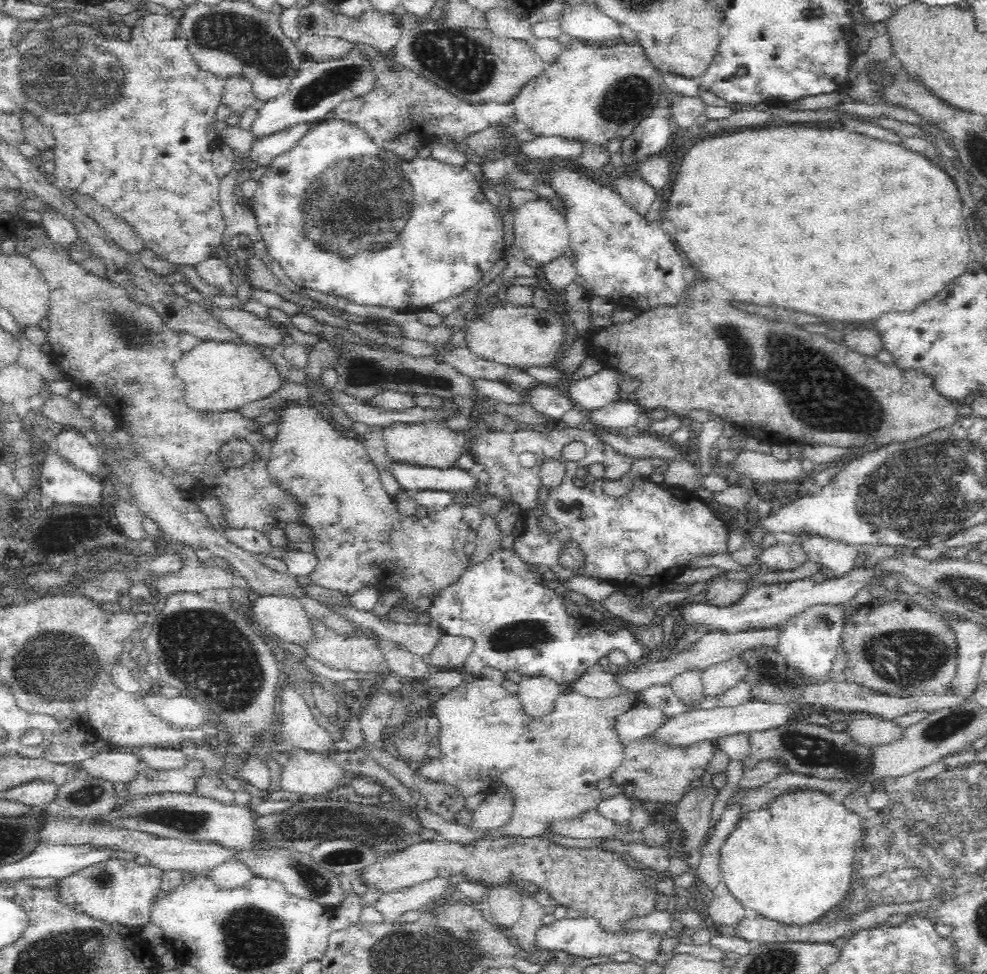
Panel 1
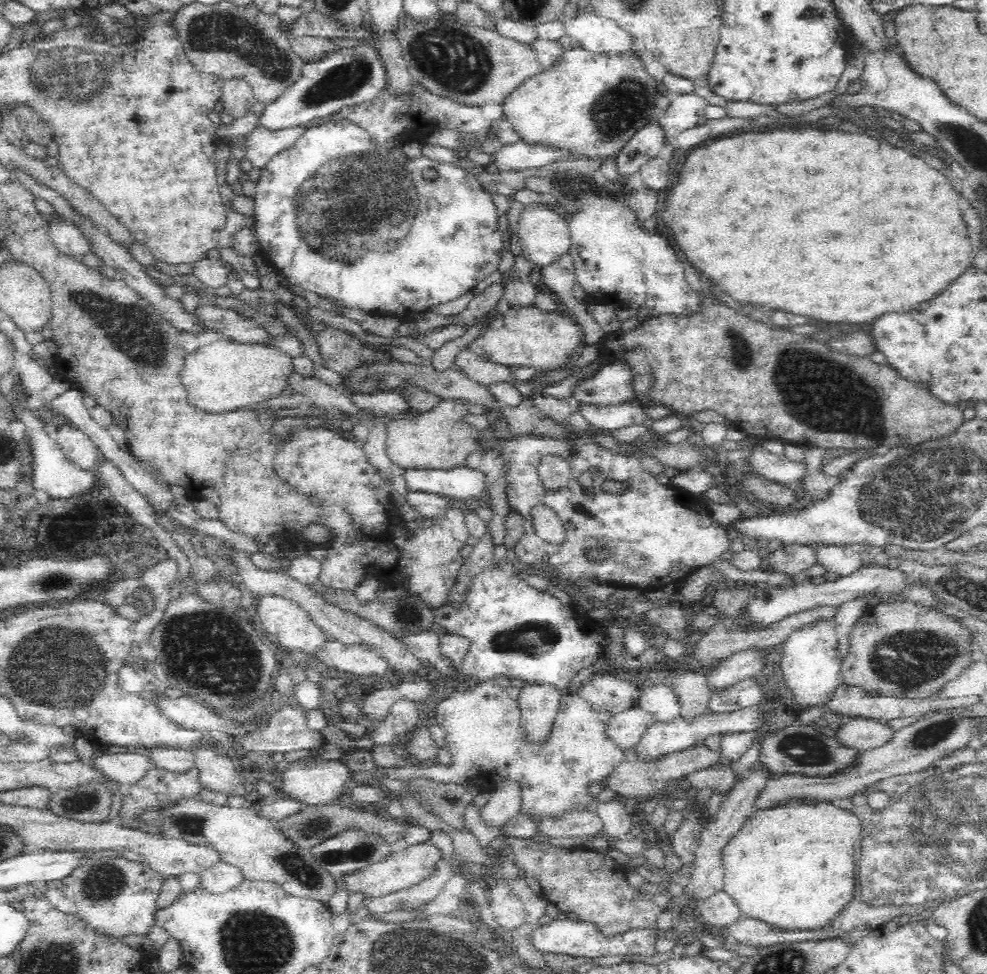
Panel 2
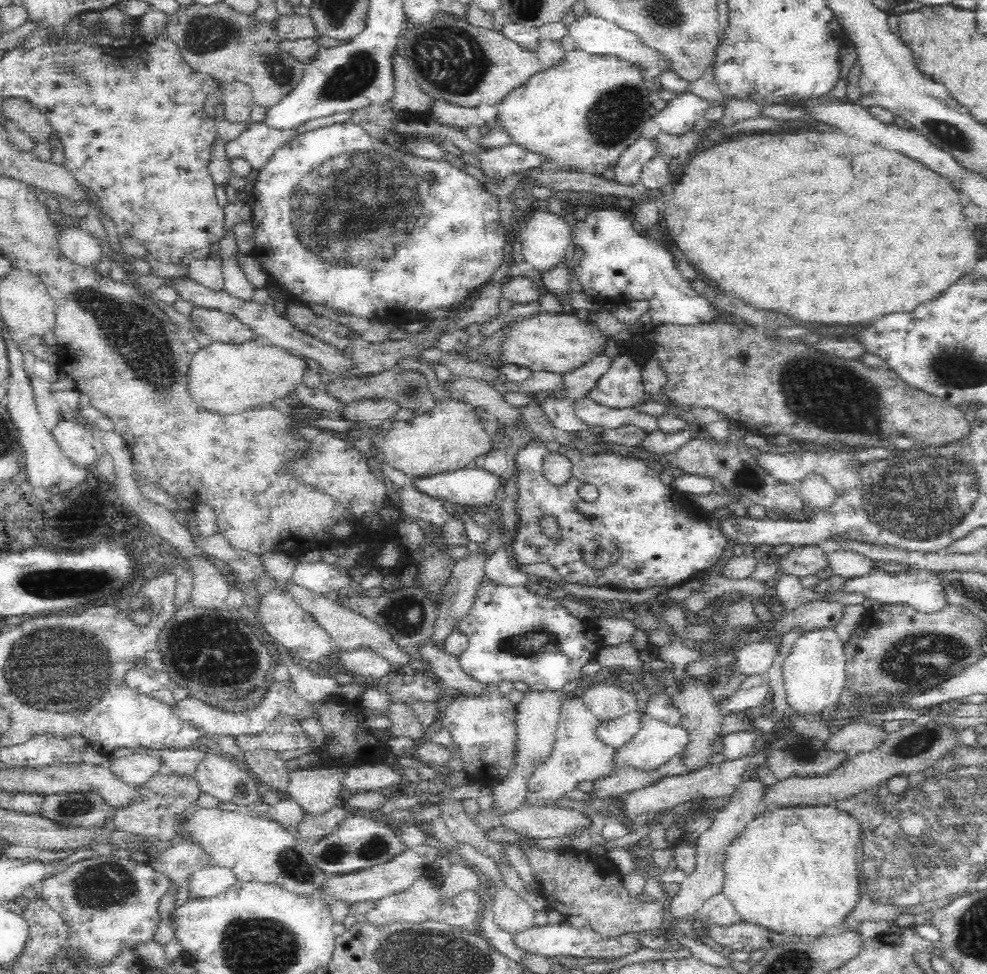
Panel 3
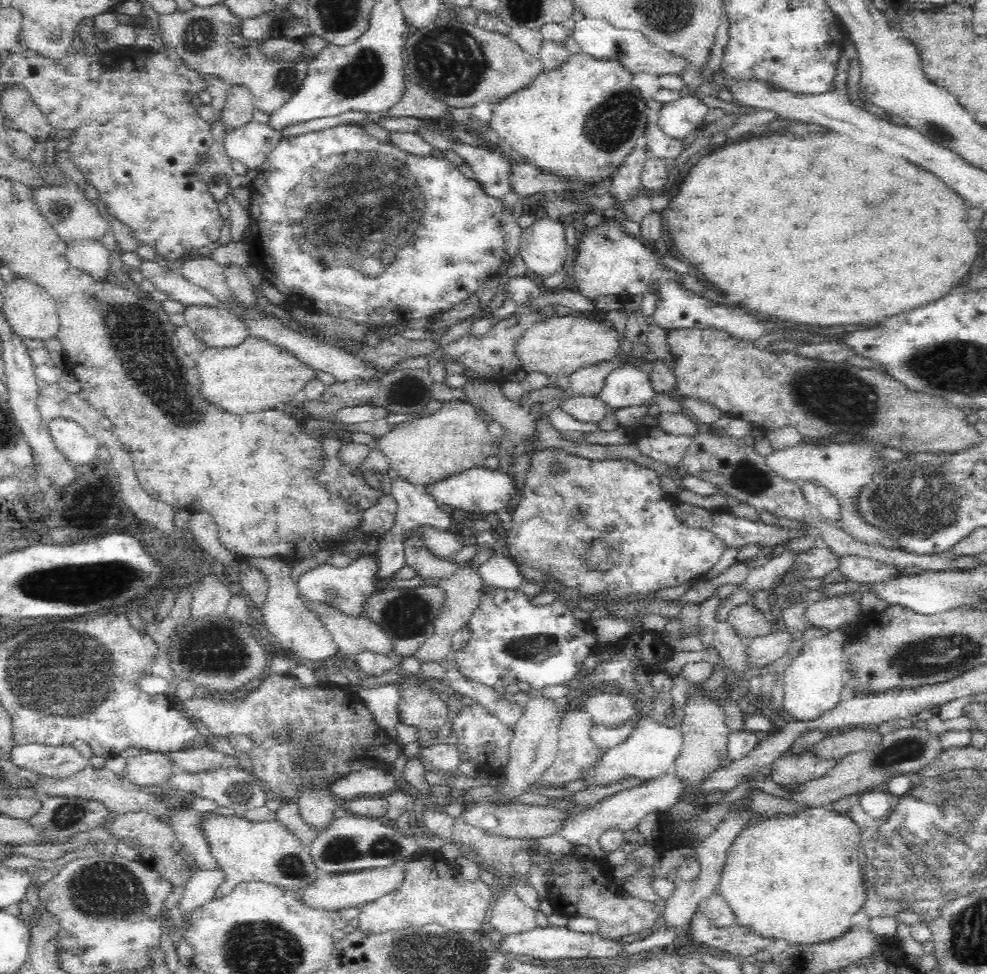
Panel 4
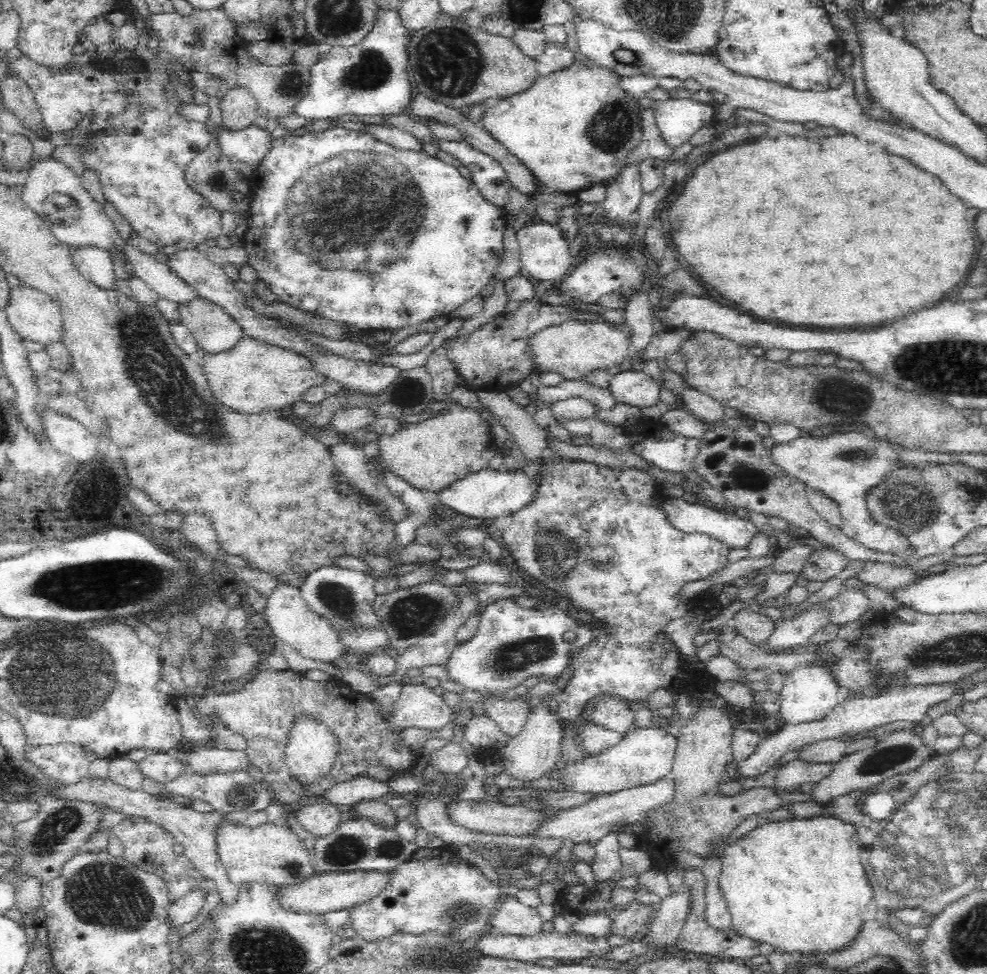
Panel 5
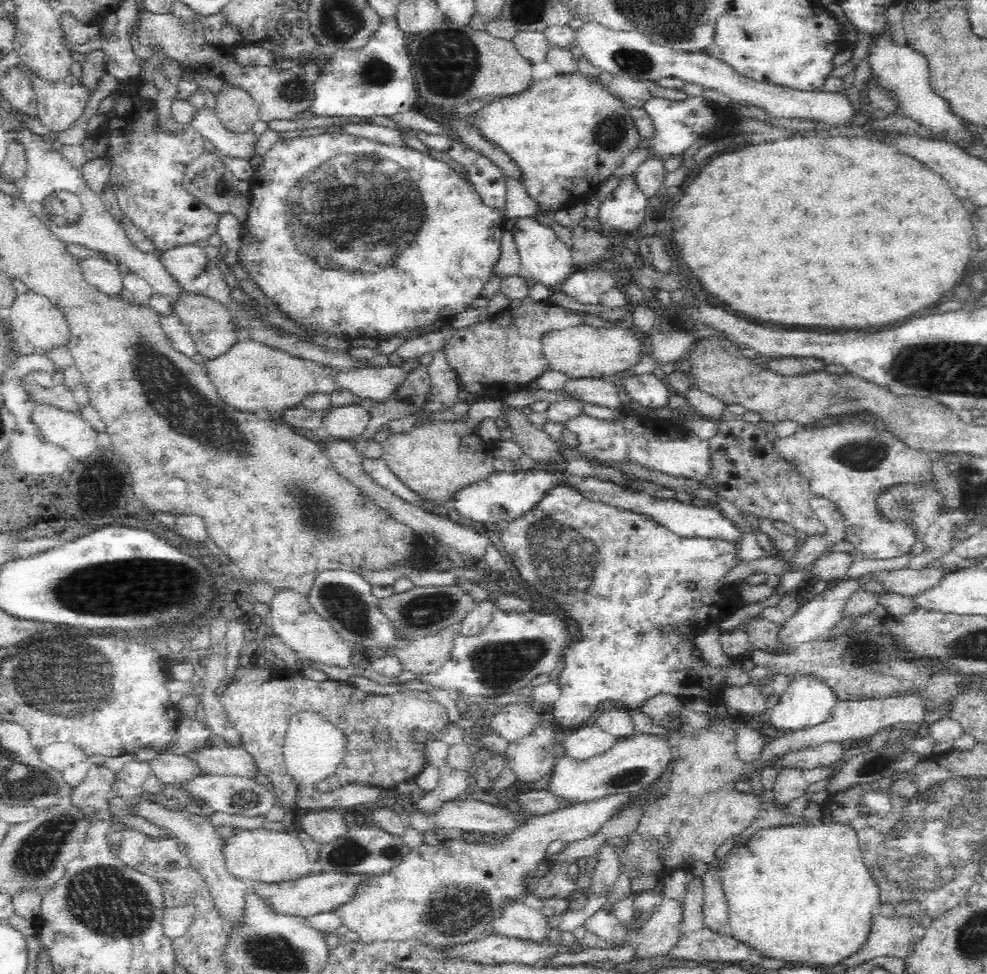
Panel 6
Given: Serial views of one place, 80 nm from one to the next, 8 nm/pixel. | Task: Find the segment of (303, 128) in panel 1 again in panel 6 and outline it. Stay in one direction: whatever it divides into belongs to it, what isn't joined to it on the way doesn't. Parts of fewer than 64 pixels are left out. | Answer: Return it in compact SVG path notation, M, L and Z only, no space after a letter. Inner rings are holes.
M206 105L197 109L190 125L194 125L224 156L244 158L248 161L256 156L256 144L260 136L252 129L243 133L228 130L214 113L214 109L207 108Z

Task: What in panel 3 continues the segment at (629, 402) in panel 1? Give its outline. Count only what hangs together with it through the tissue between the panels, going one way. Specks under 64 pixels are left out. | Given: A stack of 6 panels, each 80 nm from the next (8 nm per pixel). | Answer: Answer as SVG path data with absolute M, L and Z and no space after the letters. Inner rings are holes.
M589 398L578 399L574 402L576 416L587 426L600 426L614 430L624 424L634 424L649 433L658 428L657 417L636 410L635 407L608 408Z

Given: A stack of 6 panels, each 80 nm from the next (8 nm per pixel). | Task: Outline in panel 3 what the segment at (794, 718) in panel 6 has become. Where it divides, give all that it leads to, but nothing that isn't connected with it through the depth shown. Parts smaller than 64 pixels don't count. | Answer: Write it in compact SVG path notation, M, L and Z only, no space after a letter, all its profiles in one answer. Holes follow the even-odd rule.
M832 627L803 631L794 640L781 666L789 711L806 717L820 717L826 707L836 704L845 686L844 643Z

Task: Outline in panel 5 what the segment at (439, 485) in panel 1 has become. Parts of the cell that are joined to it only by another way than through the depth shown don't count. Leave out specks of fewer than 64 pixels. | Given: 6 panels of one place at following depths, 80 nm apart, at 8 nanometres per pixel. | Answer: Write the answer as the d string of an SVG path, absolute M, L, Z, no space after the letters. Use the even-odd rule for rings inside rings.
M488 468L469 472L434 494L437 503L447 506L458 515L496 519L511 516L527 505L536 485L535 480L526 477L523 470L509 472L504 468L498 471Z

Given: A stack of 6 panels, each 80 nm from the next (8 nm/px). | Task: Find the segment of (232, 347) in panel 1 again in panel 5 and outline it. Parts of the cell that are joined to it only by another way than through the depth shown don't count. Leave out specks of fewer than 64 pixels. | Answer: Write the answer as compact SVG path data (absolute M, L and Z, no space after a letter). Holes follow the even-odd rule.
M243 336L230 350L206 353L199 362L212 396L238 414L281 412L290 408L311 386L322 386L327 378L316 373L302 354L280 345Z

